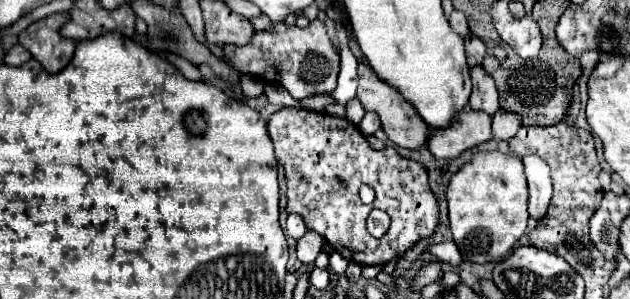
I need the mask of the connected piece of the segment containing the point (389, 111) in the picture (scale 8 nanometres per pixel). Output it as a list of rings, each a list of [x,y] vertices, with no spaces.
[[[360,62],[360,66],[358,66],[358,76],[360,76],[358,100],[360,100],[360,104],[364,106],[366,112],[376,112],[380,116],[382,128],[388,134],[388,138],[396,146],[410,148],[410,150],[416,150],[416,148],[424,146],[430,130],[428,130],[426,122],[418,116],[418,112],[402,98],[402,94],[394,86],[390,86],[386,80],[380,80],[378,74],[372,72],[372,68],[368,64],[364,64],[364,62]]]

